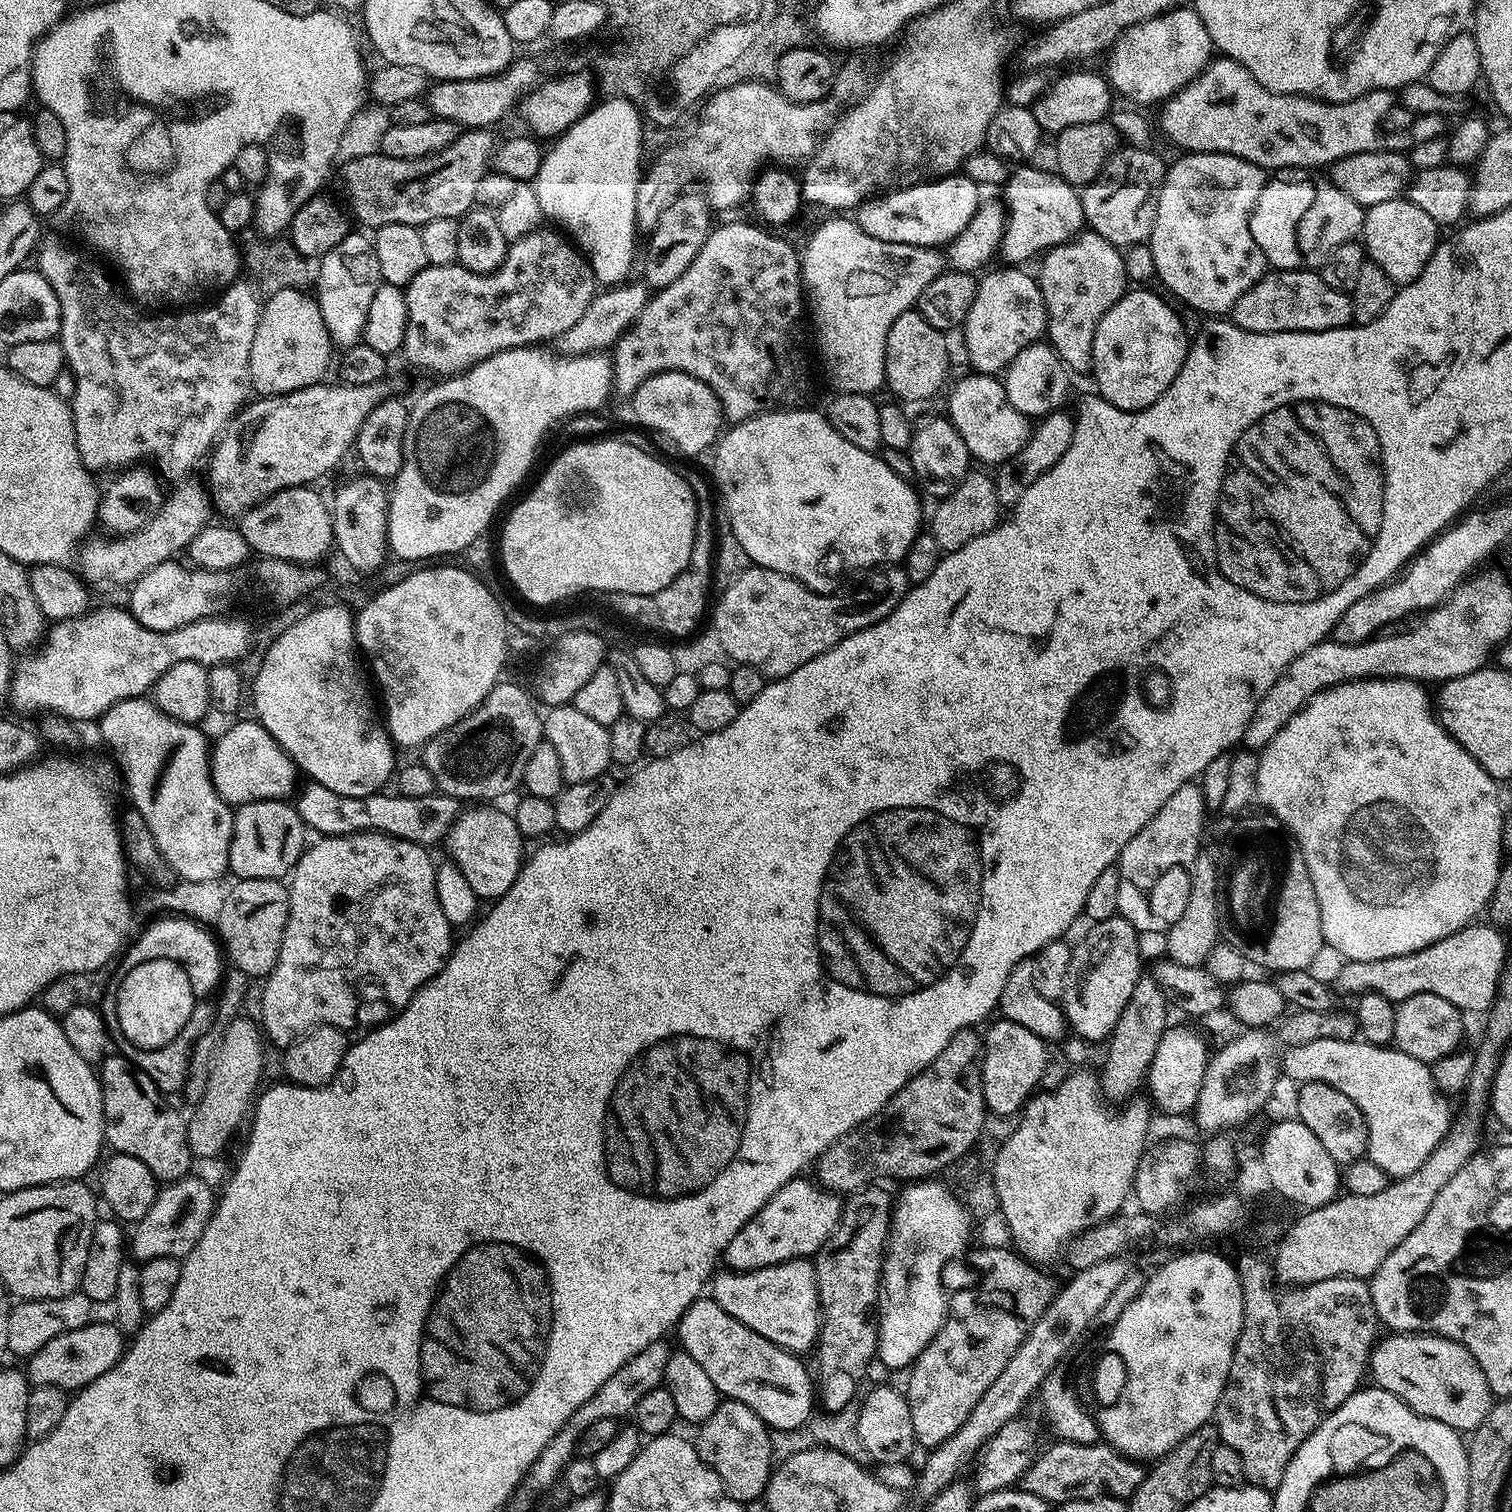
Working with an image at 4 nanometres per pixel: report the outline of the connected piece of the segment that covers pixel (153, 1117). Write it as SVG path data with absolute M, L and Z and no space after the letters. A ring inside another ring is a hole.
M109 1054L98 1065L98 1079L102 1106L104 1107L104 1138L107 1147L112 1152L130 1154L130 1158L138 1158L138 1162L150 1166L157 1181L171 1182L180 1180L193 1171L194 1157L188 1141L188 1125L182 1112L178 1109L168 1109L163 1102L162 1094L154 1086L154 1082L140 1068L133 1066L127 1055L115 1056Z

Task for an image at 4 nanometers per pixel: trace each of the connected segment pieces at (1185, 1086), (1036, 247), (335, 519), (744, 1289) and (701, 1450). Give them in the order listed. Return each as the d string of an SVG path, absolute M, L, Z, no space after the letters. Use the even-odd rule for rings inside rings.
M1176 1026L1166 1029L1162 1034L1162 1042L1158 1042L1158 1050L1154 1050L1154 1062L1150 1062L1148 1067L1146 1090L1148 1088L1147 1095L1151 1103L1168 1116L1191 1113L1198 1102L1209 1059L1210 1048L1204 1045L1203 1038L1194 1029Z
M1020 166L1002 186L1002 203L1006 209L1004 237L999 255L1008 266L1024 266L1031 256L1039 257L1049 248L1065 244L1079 236L1085 227L1080 192L1055 171Z
M359 474L352 476L336 493L330 496L330 511L332 513L332 538L335 551L344 555L344 560L356 572L372 574L389 559L388 550L388 497L389 489L385 481L378 476Z
M811 1259L787 1260L753 1272L717 1271L710 1280L710 1296L722 1310L726 1310L726 1314L730 1314L730 1318L738 1318L738 1322L750 1326L750 1330L762 1334L762 1338L770 1338L770 1342L782 1346L787 1352L804 1354L820 1339L820 1295L816 1289L816 1265Z
M727 1398L721 1399L720 1405L706 1418L703 1424L695 1429L694 1443L702 1462L707 1468L711 1468L716 1479L719 1480L721 1488L730 1499L748 1506L751 1500L759 1501L763 1497L768 1480L772 1476L774 1467L774 1453L772 1448L772 1435L767 1424L750 1406L746 1406L737 1400Z

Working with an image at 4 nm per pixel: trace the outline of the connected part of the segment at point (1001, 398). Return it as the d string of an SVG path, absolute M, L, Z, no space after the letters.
M971 374L964 376L952 388L948 396L947 419L951 420L954 430L962 434L966 450L973 461L999 466L1006 463L1030 438L1034 424L1027 416L1019 413L1010 404L1003 383L992 374Z

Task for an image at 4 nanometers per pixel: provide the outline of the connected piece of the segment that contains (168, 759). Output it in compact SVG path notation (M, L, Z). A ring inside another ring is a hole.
M137 698L134 700L123 700L114 705L111 710L99 717L100 736L108 743L110 751L116 755L116 760L120 763L120 772L124 775L124 784L128 787L128 796L131 807L146 818L146 826L150 826L150 834L154 834L154 842L158 842L158 850L162 854L164 861L171 866L173 873L181 881L206 882L207 880L219 880L228 872L228 859L230 858L230 842L232 841L232 818L234 815L233 805L228 804L220 797L218 790L212 781L212 761L210 759L210 740L204 736L202 730L196 724L183 724L180 720L175 720L172 716L167 716L156 703L148 698Z

